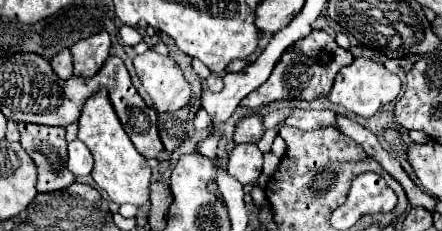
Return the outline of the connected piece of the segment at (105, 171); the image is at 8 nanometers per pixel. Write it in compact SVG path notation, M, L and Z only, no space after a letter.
M96 91L92 95L78 119L78 139L90 149L94 155L94 169L92 177L96 185L108 195L110 201L122 205L122 203L132 203L136 207L144 205L150 195L150 167L146 165L146 159L134 149L132 141L128 139L110 99L108 91Z

